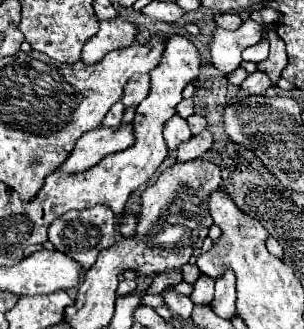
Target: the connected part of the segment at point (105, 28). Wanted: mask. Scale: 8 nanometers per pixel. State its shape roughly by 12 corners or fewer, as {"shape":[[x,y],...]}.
{"shape":[[121,16],[101,22],[85,42],[83,62],[131,46],[137,26]]}

